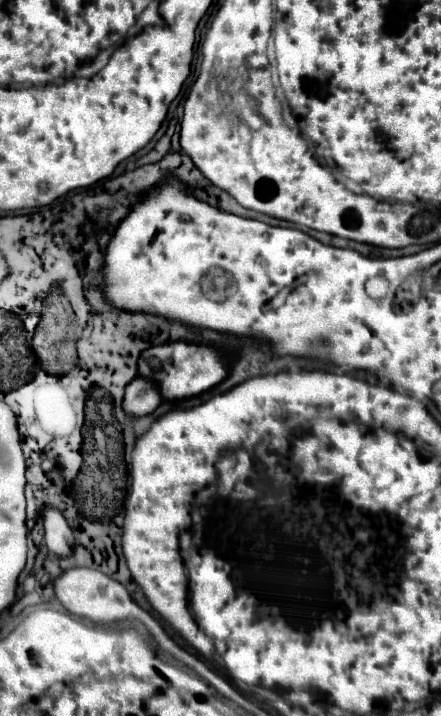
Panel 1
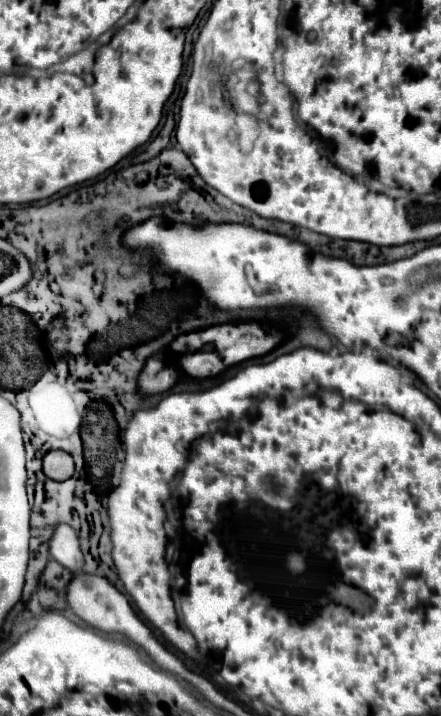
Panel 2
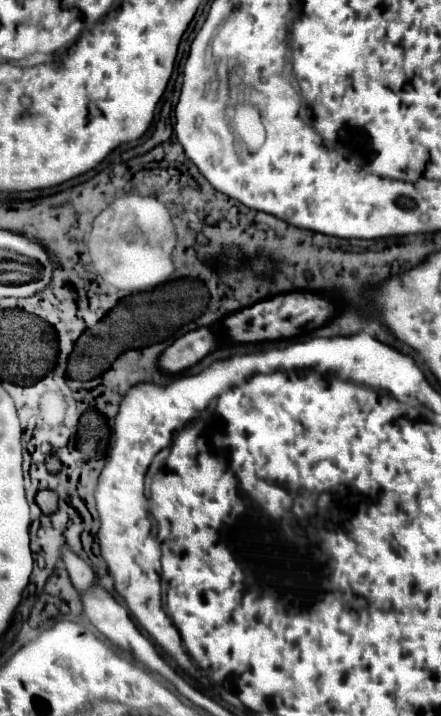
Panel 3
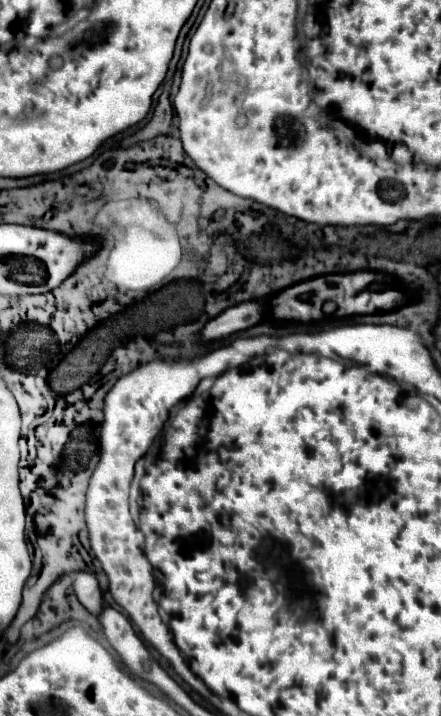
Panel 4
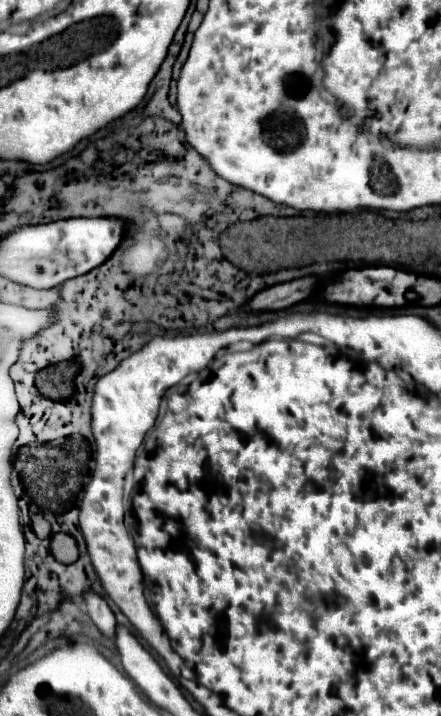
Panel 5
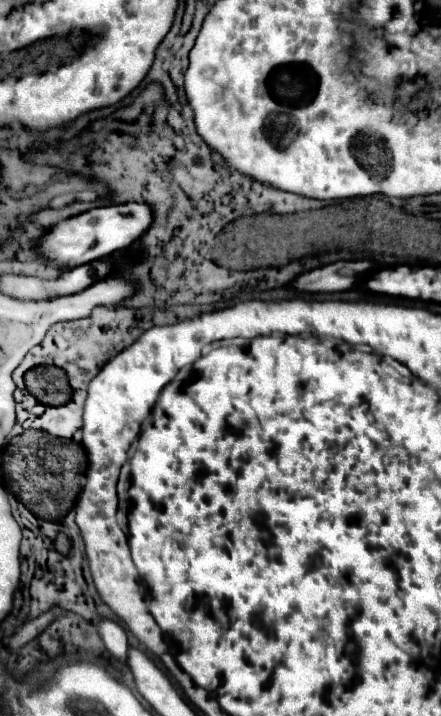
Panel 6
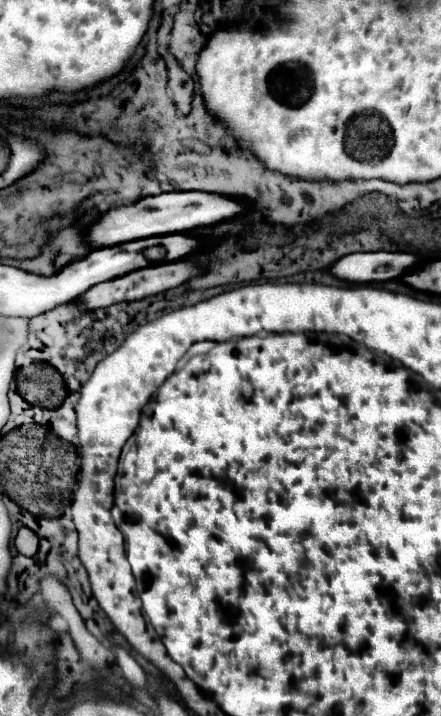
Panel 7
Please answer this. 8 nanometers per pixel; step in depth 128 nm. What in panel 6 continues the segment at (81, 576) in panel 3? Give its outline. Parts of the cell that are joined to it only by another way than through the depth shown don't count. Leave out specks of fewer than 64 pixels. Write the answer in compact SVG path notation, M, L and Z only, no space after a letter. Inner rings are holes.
M102 620L100 622L100 636L102 636L108 652L114 658L126 662L126 658L128 658L128 640L126 640L124 630L112 620Z

